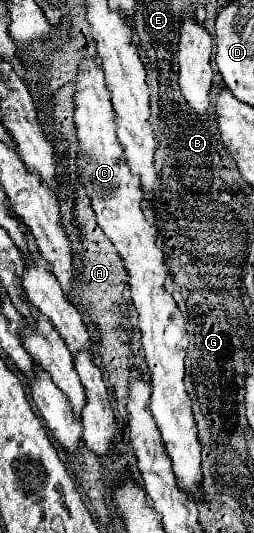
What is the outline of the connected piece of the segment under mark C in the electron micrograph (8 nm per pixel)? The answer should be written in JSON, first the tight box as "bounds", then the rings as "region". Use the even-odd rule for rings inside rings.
{"bounds":[73,59,201,501],"region":[[[87,59],[81,63],[79,73],[75,77],[75,95],[73,95],[73,123],[77,129],[77,179],[83,185],[87,197],[91,199],[91,209],[95,211],[97,225],[113,243],[115,251],[123,259],[123,267],[129,275],[129,291],[133,307],[139,315],[139,331],[141,343],[145,351],[145,361],[151,371],[151,413],[159,425],[165,451],[173,459],[173,471],[177,483],[183,491],[187,491],[195,501],[201,499],[199,483],[201,483],[201,443],[197,439],[197,425],[193,421],[191,399],[185,391],[185,369],[183,359],[187,353],[187,329],[181,311],[177,309],[171,293],[165,289],[165,255],[161,247],[157,247],[157,229],[149,225],[141,211],[143,189],[139,185],[139,177],[129,171],[129,165],[123,157],[123,145],[119,145],[113,121],[113,107],[109,99],[109,89],[105,87],[103,71],[93,61]]]}

